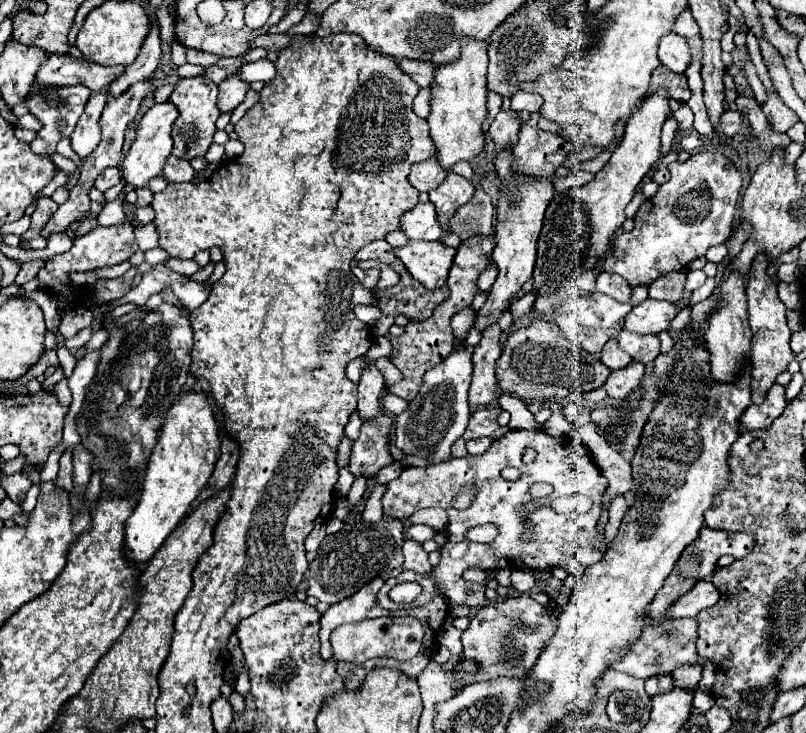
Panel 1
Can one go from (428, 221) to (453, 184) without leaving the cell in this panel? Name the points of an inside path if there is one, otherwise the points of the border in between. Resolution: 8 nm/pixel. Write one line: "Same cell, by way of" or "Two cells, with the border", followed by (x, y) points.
Two cells, with the border (429, 201), (432, 202), (432, 204), (434, 204), (436, 214), (438, 215), (438, 220), (442, 223), (442, 228), (445, 228), (446, 234)

